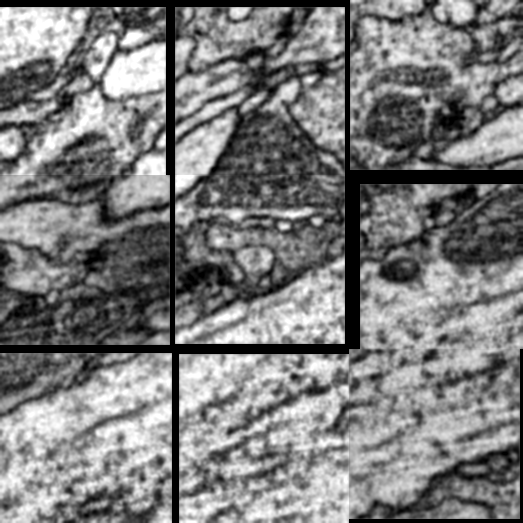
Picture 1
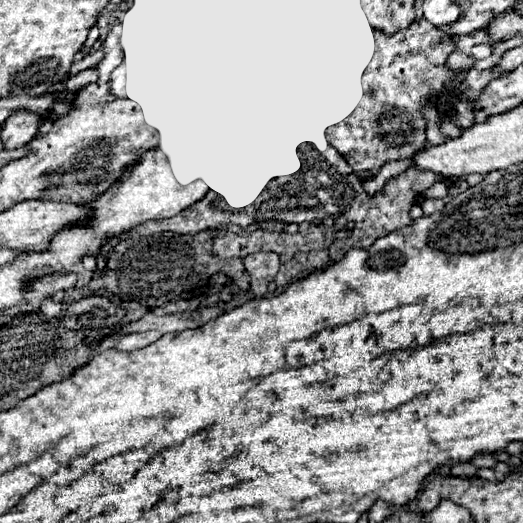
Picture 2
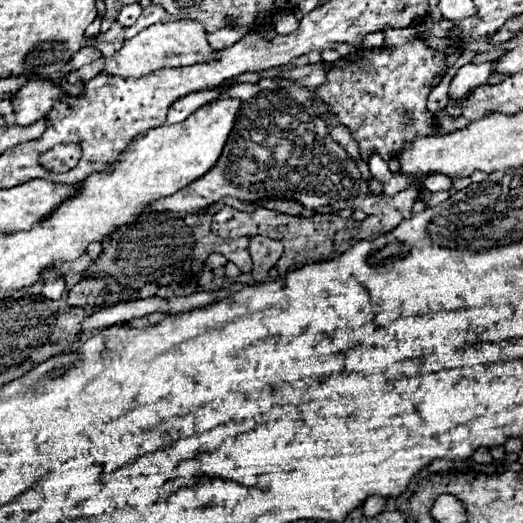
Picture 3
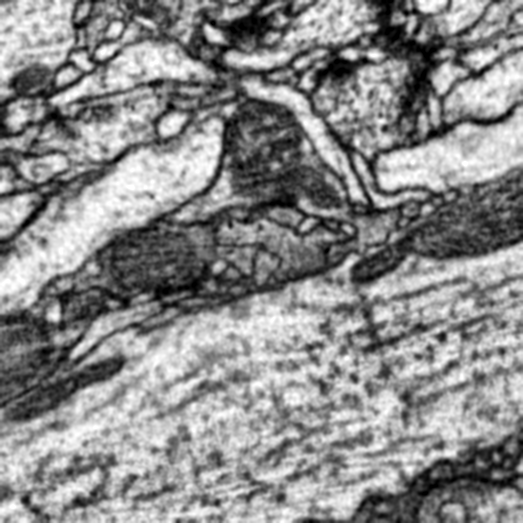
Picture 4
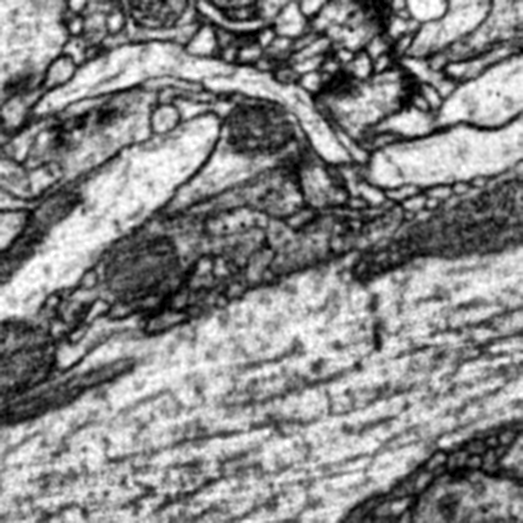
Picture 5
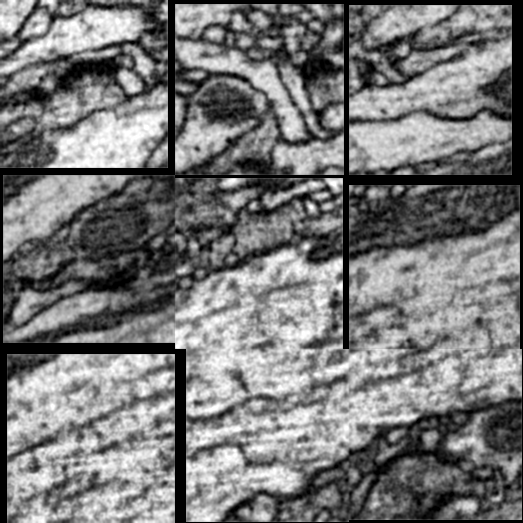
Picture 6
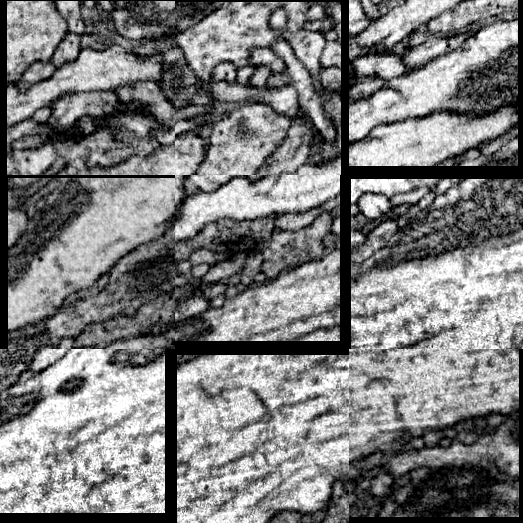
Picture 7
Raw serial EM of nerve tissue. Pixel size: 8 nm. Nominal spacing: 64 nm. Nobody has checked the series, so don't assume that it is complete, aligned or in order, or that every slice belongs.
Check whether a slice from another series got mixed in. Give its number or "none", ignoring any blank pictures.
none

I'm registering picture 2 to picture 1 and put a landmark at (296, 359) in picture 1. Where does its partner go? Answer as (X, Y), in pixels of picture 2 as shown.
(294, 352)

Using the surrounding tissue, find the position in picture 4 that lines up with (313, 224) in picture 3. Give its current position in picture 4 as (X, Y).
(307, 238)

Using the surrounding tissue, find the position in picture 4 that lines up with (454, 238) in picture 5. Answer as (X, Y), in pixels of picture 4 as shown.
(445, 239)

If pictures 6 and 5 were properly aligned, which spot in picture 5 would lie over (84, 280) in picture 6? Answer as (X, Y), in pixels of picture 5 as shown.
(116, 321)

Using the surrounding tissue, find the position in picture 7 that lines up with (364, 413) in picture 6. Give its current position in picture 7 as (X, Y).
(400, 422)

